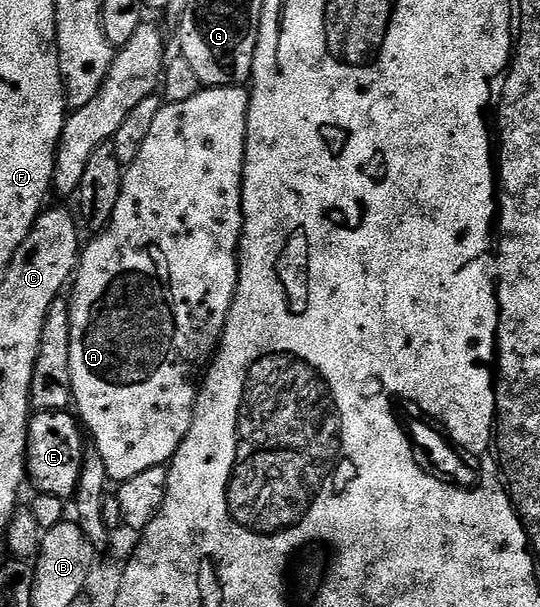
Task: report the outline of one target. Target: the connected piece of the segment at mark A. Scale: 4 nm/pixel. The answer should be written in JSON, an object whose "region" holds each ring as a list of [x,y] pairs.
{"region":[[[234,86],[231,88],[210,88],[202,87],[200,92],[195,94],[195,98],[187,98],[187,102],[168,102],[162,103],[159,115],[155,117],[155,123],[151,126],[151,134],[147,142],[143,142],[143,150],[139,150],[139,158],[124,169],[121,177],[121,193],[119,202],[115,206],[115,214],[104,230],[98,231],[93,241],[84,245],[83,251],[79,257],[77,271],[75,273],[75,283],[72,285],[73,296],[69,300],[69,313],[71,314],[71,386],[73,387],[73,404],[75,405],[76,415],[83,425],[84,431],[93,435],[91,440],[92,447],[103,454],[103,463],[107,465],[107,474],[110,481],[120,482],[127,478],[135,478],[135,474],[143,474],[143,470],[151,470],[168,465],[169,461],[179,450],[183,438],[193,421],[193,408],[197,404],[197,393],[199,385],[203,380],[203,373],[208,369],[211,361],[214,359],[218,344],[221,343],[221,335],[227,322],[227,314],[231,310],[231,302],[237,293],[237,254],[241,247],[241,175],[245,165],[245,135],[247,134],[247,110],[249,109],[249,94],[244,87]]]}

